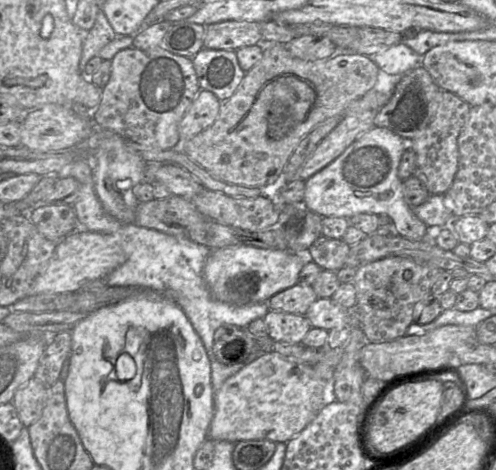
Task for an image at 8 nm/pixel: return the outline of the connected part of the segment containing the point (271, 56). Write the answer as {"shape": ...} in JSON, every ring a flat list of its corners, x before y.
{"shape":[[263,44,262,58,245,75,234,94,223,101,212,125,183,141,180,149,212,177,234,185,269,190,284,172,290,156,316,126,341,115,353,100,377,83,379,67,369,56,338,49,328,58,305,61,293,56,287,44]]}

